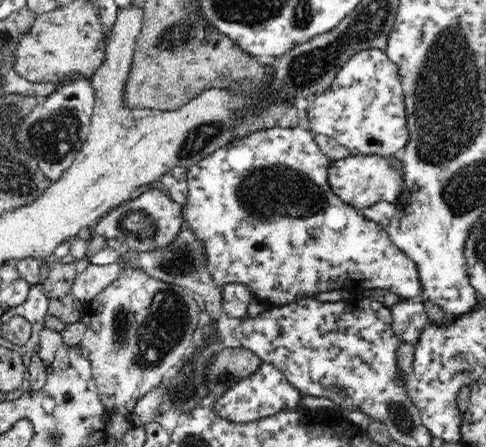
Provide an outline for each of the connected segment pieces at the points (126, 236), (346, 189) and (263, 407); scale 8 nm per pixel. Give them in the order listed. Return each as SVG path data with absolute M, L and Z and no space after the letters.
M148 189L135 199L121 203L93 226L92 238L116 238L134 252L150 252L172 246L182 230L182 205L172 200L164 190Z
M350 155L334 160L329 166L329 183L334 194L356 209L368 208L380 201L396 203L401 201L404 191L403 177L395 168L395 157L378 155Z
M262 363L260 368L246 378L235 382L217 401L209 404L215 415L230 423L245 424L274 417L282 412L302 412L301 389L296 388L274 365Z

